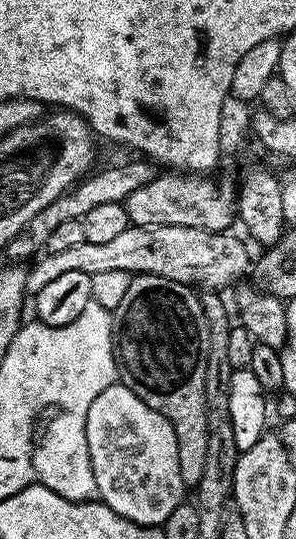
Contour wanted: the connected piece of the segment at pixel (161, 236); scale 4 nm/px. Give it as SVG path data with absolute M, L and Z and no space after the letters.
M128 224L127 229L121 233L121 235L117 235L110 243L89 243L86 241L85 243L77 243L77 247L69 247L66 251L57 251L56 253L47 253L46 255L40 256L38 260L34 262L35 266L30 266L27 269L27 287L26 292L28 294L34 295L41 292L45 287L49 287L49 283L53 283L53 279L61 279L61 275L69 275L69 271L81 271L82 273L97 273L101 271L127 271L132 275L137 273L148 273L149 275L161 275L165 279L173 279L174 281L181 282L182 285L189 285L192 287L200 287L204 290L214 290L219 291L222 290L222 285L227 285L230 281L238 282L240 278L239 276L246 274L249 269L249 261L247 265L247 249L242 245L241 242L238 241L237 238L234 237L234 232L224 231L222 233L210 233L209 231L205 231L204 229L197 229L195 227L161 227L160 225L133 225Z

